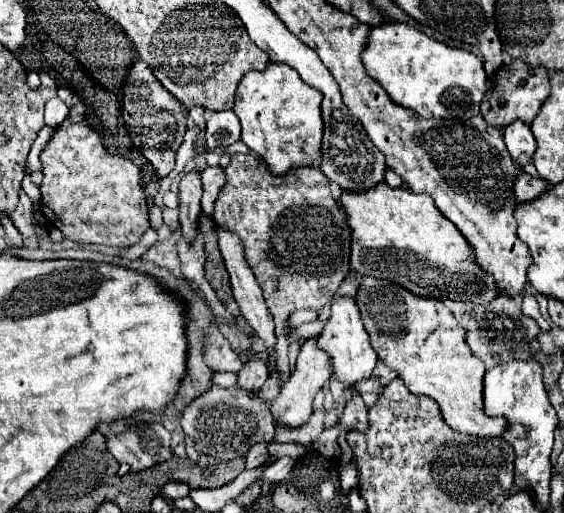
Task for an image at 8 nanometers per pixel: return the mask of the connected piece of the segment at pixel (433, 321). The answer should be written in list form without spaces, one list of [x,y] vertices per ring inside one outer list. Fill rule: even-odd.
[[[363,277],[361,285],[357,289],[355,301],[361,311],[365,329],[371,335],[371,345],[373,345],[375,353],[387,367],[391,367],[405,381],[405,385],[411,393],[433,397],[439,403],[439,407],[443,409],[445,421],[459,433],[499,437],[499,433],[503,431],[503,421],[491,419],[483,413],[485,365],[477,357],[473,357],[473,353],[467,349],[465,329],[455,321],[453,313],[447,307],[443,307],[443,303],[439,299],[419,297],[415,293],[409,293],[407,289],[379,289],[379,287],[373,287],[371,277]]]

